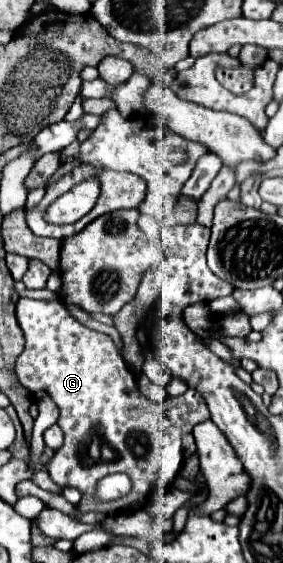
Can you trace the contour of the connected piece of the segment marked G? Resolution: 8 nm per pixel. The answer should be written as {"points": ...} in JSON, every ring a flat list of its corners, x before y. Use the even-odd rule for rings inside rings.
{"points":[[20,298,16,302,16,320,24,332,26,352,16,358,16,376,20,384,30,390,32,394,44,392,48,394,54,404,60,408,58,426,64,432,64,444,54,452,50,462,44,466,48,476,60,486,78,488,84,498,80,506,84,510,98,510,104,514,118,514,142,508,150,496,150,492,162,490,172,484,178,470,182,468,184,452,182,452,182,434,192,432,192,428,200,422,210,418,206,404,202,404,202,396,196,390,186,390,184,396,178,396,170,402,156,404,138,392,134,374,128,370,126,362,118,354,114,342,100,332,94,332,74,320,68,308,60,302,46,302,46,300,28,300],[124,472,132,480,132,492,126,498,114,502,94,502,94,486,106,474]]}

